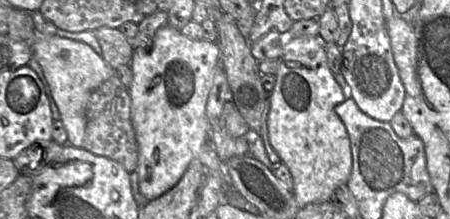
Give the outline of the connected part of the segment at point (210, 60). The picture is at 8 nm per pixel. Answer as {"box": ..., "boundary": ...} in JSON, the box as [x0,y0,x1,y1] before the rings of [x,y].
{"box":[131,24,233,201],"boundary":[[[169,24],[156,31],[151,49],[133,50],[131,121],[138,144],[139,190],[147,201],[173,188],[193,159],[199,159],[208,174],[221,178],[225,193],[233,190],[226,164],[219,159],[209,138],[212,122],[206,117],[213,75],[220,62],[217,42],[193,40]]]}

